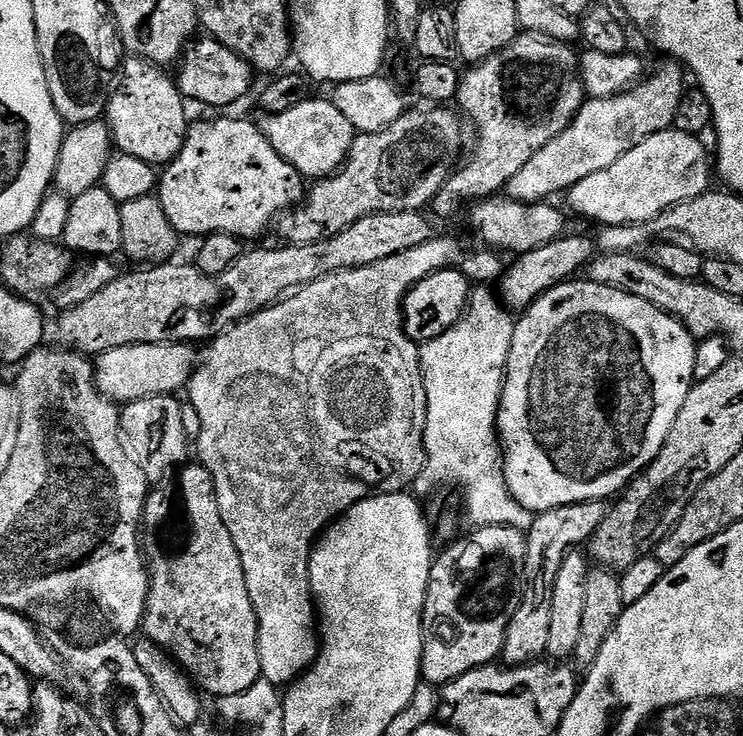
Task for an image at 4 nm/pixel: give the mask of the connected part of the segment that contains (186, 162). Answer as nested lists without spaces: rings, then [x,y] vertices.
[[[204,120],[189,127],[184,149],[159,173],[158,195],[170,226],[181,237],[230,234],[245,238],[258,235],[275,212],[299,205],[306,192],[300,183],[300,173],[270,146],[255,123]]]

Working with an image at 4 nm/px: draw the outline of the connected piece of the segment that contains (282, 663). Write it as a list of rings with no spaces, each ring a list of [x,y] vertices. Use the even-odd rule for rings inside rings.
[[[436,234],[433,235],[431,240],[422,242],[422,246],[413,246],[410,250],[402,250],[402,254],[394,254],[394,258],[382,258],[382,262],[374,262],[370,266],[362,266],[361,268],[345,268],[342,272],[335,272],[329,276],[318,278],[309,284],[303,284],[295,292],[277,300],[270,307],[264,308],[261,312],[256,312],[253,316],[247,316],[242,322],[233,324],[231,328],[221,331],[207,345],[207,348],[209,347],[208,357],[205,360],[203,357],[202,363],[193,372],[191,380],[186,385],[186,393],[188,392],[187,403],[197,410],[201,418],[201,436],[198,439],[200,457],[198,457],[198,460],[203,468],[212,475],[212,486],[216,490],[216,501],[220,507],[222,522],[226,522],[226,530],[230,530],[230,538],[234,538],[234,546],[238,550],[238,558],[242,558],[242,574],[246,574],[246,590],[250,590],[250,602],[254,602],[254,610],[258,618],[258,630],[260,631],[258,634],[260,674],[263,679],[270,681],[272,684],[277,686],[291,685],[292,681],[303,676],[316,663],[316,655],[320,653],[321,637],[318,635],[318,613],[316,611],[316,601],[312,599],[312,587],[310,586],[310,558],[312,557],[312,549],[318,537],[332,521],[339,520],[344,515],[344,511],[347,508],[353,508],[359,500],[365,500],[368,496],[383,494],[385,492],[402,492],[411,489],[411,484],[415,485],[420,479],[420,471],[424,469],[424,431],[426,430],[428,407],[426,406],[424,375],[420,372],[420,348],[409,338],[404,329],[404,299],[409,290],[420,282],[422,278],[426,278],[435,272],[441,272],[444,268],[453,267],[461,259],[461,256],[460,244],[454,237]]]

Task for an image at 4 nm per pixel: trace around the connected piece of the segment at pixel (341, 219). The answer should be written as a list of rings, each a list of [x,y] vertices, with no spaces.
[[[432,106],[427,109],[429,112],[408,110],[386,130],[357,135],[339,173],[313,183],[302,207],[296,210],[301,212],[291,213],[292,225],[288,228],[287,239],[294,244],[313,244],[334,238],[342,230],[354,226],[354,222],[375,212],[419,212],[427,209],[453,171],[456,155],[464,144],[461,113],[450,109],[448,106]]]

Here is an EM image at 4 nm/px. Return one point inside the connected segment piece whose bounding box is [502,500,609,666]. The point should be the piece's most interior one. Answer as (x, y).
(556, 532)

